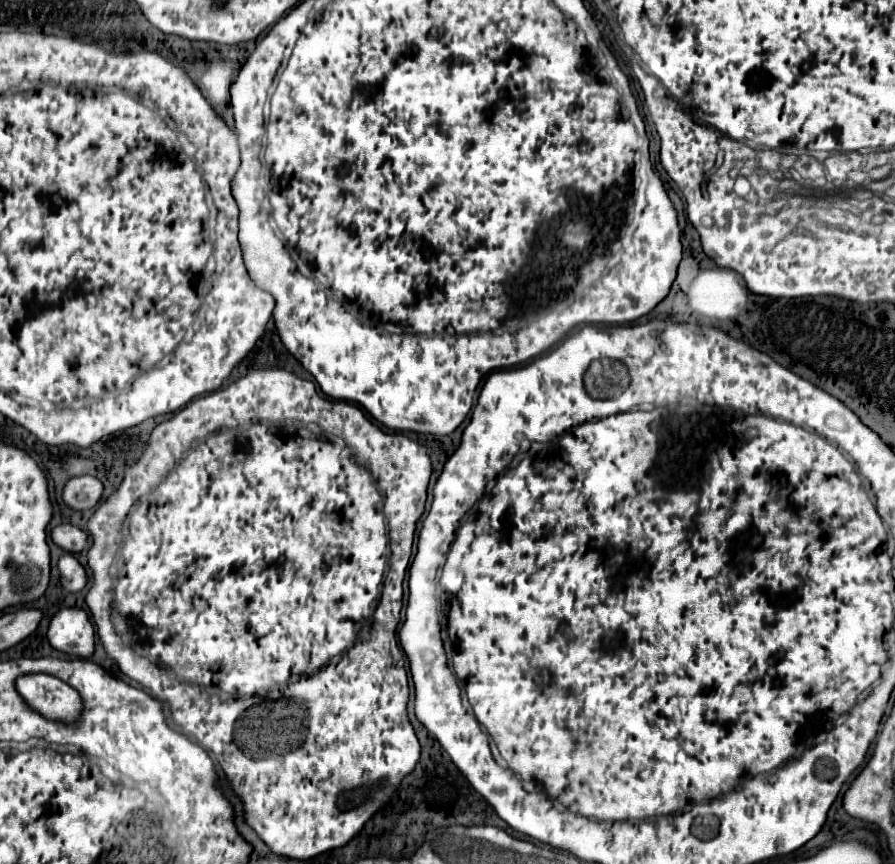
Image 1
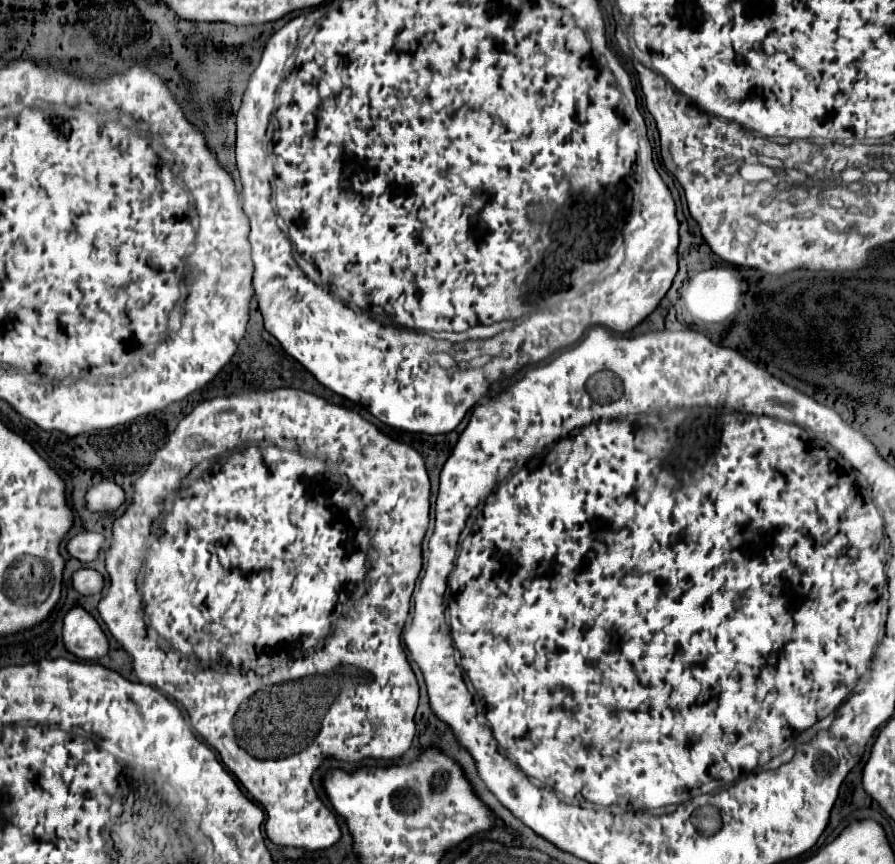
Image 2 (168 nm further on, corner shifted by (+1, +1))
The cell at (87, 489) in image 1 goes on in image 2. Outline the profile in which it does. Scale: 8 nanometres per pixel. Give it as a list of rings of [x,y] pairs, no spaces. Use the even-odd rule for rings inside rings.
[[[101,482],[89,488],[87,506],[93,512],[115,512],[125,502],[125,492],[115,482]]]

